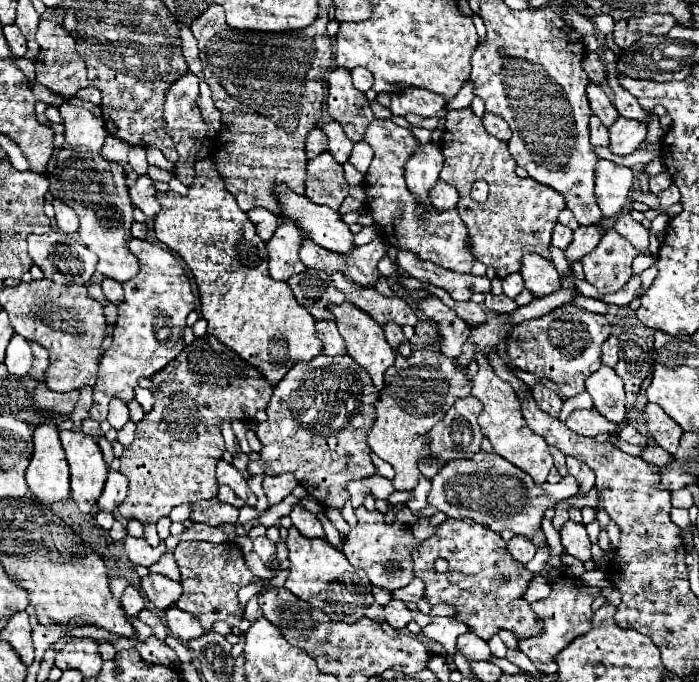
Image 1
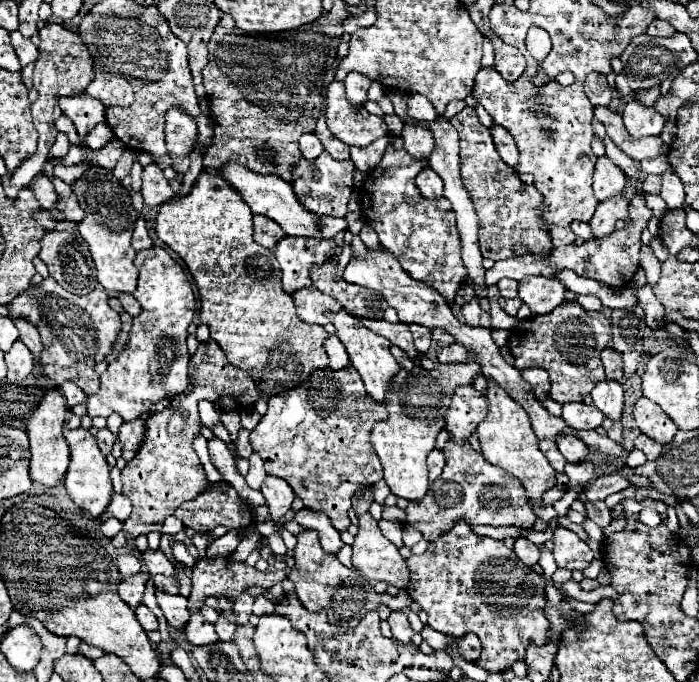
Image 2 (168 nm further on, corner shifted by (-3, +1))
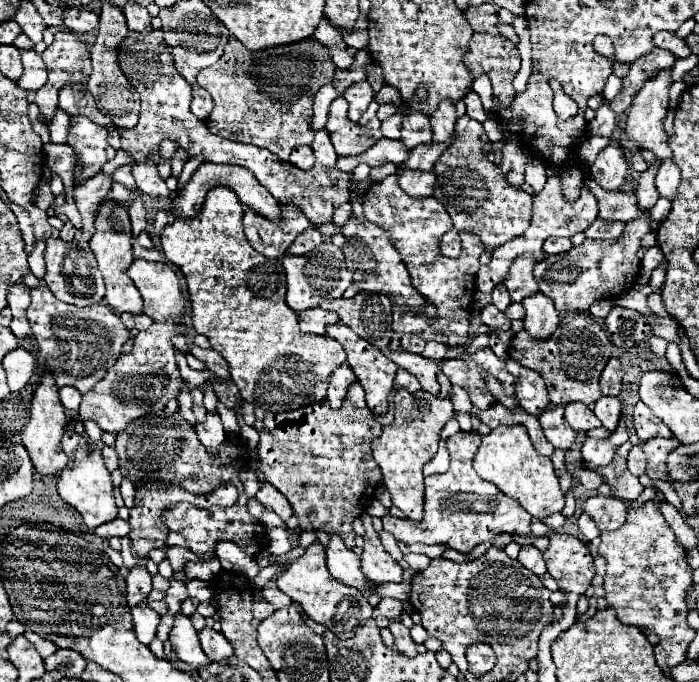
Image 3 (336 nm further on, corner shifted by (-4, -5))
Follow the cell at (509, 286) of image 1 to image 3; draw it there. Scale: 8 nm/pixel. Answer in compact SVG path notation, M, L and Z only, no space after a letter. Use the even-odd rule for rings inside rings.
M498 283L498 287L494 287L494 291L492 291L492 305L498 307L500 311L506 311L506 307L510 305L510 295L508 295L504 283Z

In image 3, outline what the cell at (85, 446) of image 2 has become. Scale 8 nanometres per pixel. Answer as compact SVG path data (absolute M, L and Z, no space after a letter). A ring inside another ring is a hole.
M66 431L62 435L62 449L68 455L68 463L62 473L58 473L58 493L60 497L72 505L88 525L88 529L96 529L102 523L110 523L116 519L116 503L114 503L114 487L108 469L104 467L102 453L98 449L88 449L88 443L82 435L74 431Z

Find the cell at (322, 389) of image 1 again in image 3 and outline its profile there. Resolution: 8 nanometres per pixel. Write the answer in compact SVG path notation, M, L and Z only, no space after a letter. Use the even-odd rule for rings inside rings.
M354 383L338 411L334 411L328 401L318 401L298 411L286 413L268 413L264 417L264 429L260 431L258 457L260 467L266 475L266 481L274 485L292 505L294 515L298 517L298 527L302 531L324 531L328 535L340 535L348 549L354 547L354 529L352 521L366 513L376 487L382 481L382 471L372 457L372 441L382 433L382 425L376 421L374 413L364 401L364 389L360 383Z

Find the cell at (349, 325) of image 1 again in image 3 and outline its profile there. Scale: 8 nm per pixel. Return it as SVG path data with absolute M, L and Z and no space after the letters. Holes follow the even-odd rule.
M336 323L336 325L330 325L326 329L328 329L326 333L344 347L344 351L348 355L348 365L356 373L360 385L364 387L364 391L366 391L366 403L372 409L372 413L374 415L384 415L388 411L388 399L386 397L388 397L390 389L394 387L394 377L396 377L398 367L386 355L382 355L382 351L378 347L374 347L368 341L360 339L348 325Z

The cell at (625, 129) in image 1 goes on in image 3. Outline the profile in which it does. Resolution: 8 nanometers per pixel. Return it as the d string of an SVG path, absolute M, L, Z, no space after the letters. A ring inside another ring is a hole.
M658 71L658 75L654 79L650 79L650 83L646 83L646 87L642 87L642 91L638 91L638 95L634 97L634 103L630 105L628 111L628 121L626 121L626 135L632 143L636 143L638 147L646 147L650 149L658 159L672 159L672 151L668 147L668 135L662 127L662 121L666 117L668 111L668 89L672 85L672 75L670 71Z

